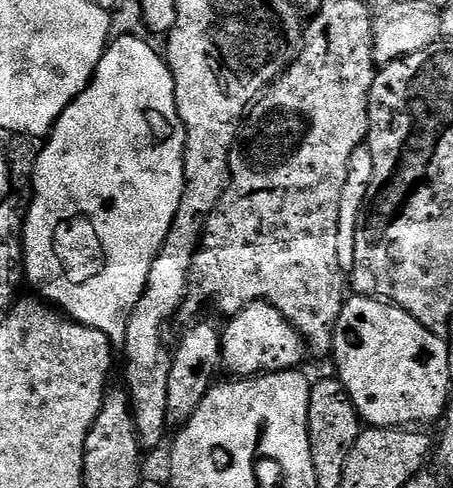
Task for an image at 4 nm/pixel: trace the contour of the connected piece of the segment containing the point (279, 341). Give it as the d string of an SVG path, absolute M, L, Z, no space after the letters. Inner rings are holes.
M252 303L224 324L221 335L221 367L226 376L251 379L254 375L293 373L307 356L305 339L270 303Z

